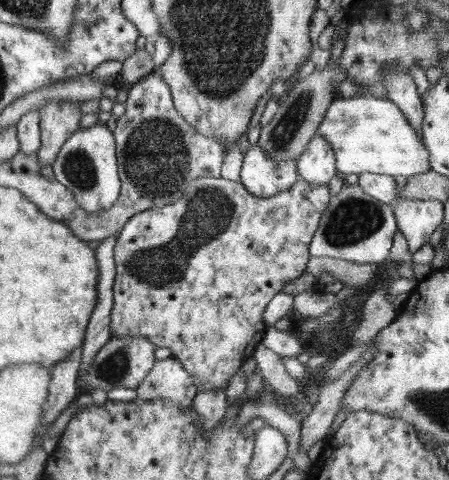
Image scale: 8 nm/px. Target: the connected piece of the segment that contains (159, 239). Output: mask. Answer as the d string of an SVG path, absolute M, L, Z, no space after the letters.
M195 178L187 184L185 194L181 200L175 200L171 204L165 204L163 208L149 208L145 212L135 214L129 218L119 236L117 244L113 248L113 262L115 262L115 280L113 280L113 310L111 310L111 336L147 336L147 340L155 348L169 348L171 356L183 364L183 368L191 374L193 384L199 392L209 392L217 388L225 388L231 380L231 376L243 366L247 358L253 356L255 346L263 340L263 334L267 330L263 322L263 310L271 302L271 298L279 292L283 292L283 286L305 274L305 264L309 260L309 244L315 236L315 230L319 226L321 214L327 208L329 202L329 186L327 184L307 184L303 180L297 180L289 190L279 192L271 198L255 198L251 196L241 182L231 182L223 178Z

